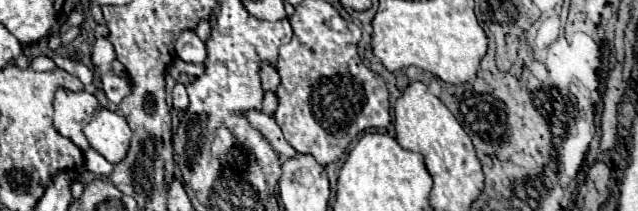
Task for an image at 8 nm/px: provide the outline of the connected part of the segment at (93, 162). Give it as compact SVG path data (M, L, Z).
M93 148L85 152L85 168L91 170L97 176L109 176L113 170L113 164L107 162L99 152L95 152Z

